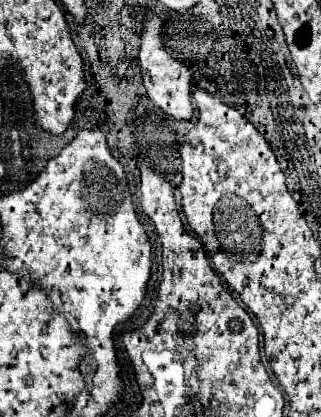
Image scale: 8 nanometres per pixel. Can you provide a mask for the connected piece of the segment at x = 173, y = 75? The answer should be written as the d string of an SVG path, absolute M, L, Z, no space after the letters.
M148 12L144 22L144 34L142 34L142 46L140 46L140 66L142 66L142 80L148 90L148 96L154 104L158 104L168 116L176 120L190 120L192 118L192 102L190 102L190 88L192 88L192 70L176 62L168 52L162 48L160 40L160 28L162 22L154 12Z

